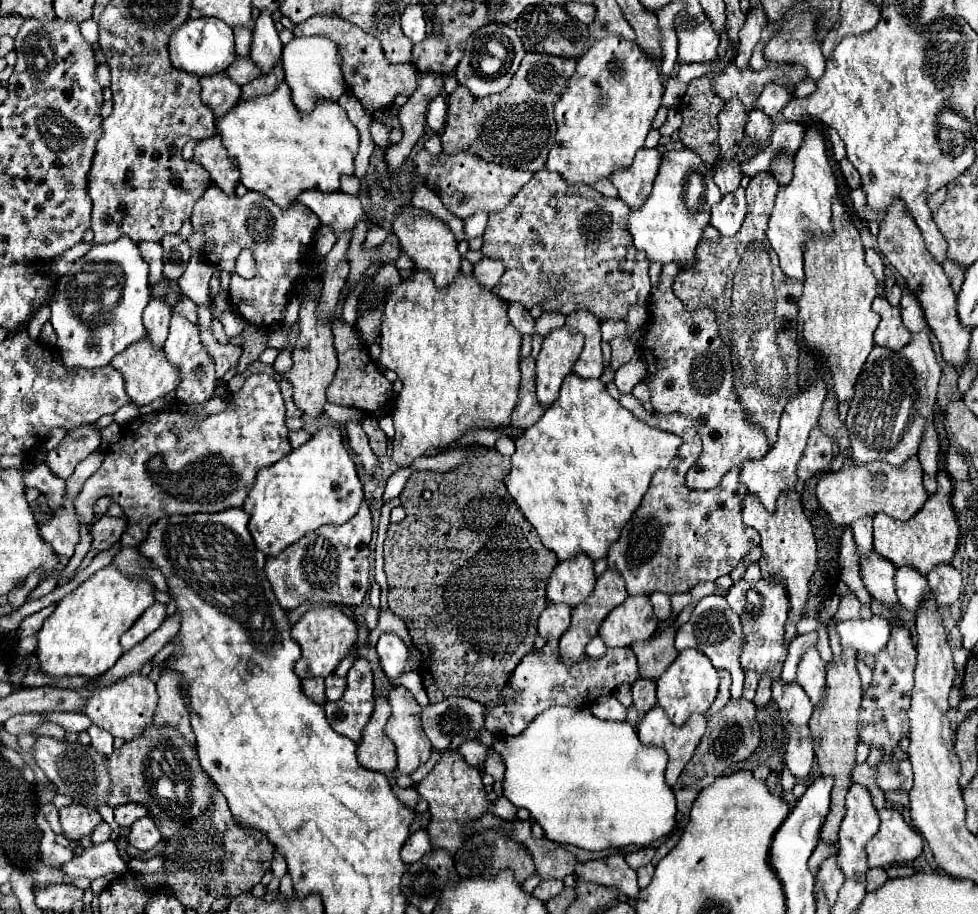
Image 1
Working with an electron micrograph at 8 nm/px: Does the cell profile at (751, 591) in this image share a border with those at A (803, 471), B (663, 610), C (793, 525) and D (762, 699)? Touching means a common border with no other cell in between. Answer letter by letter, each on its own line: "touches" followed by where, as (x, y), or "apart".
A: apart
B: apart
C: touches (788, 604)
D: touches (768, 676)

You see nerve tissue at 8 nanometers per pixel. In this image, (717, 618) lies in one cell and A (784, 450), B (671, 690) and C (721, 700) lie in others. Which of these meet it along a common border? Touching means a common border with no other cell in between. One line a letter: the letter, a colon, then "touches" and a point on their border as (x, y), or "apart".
A: apart
B: touches (701, 653)
C: touches (730, 679)

